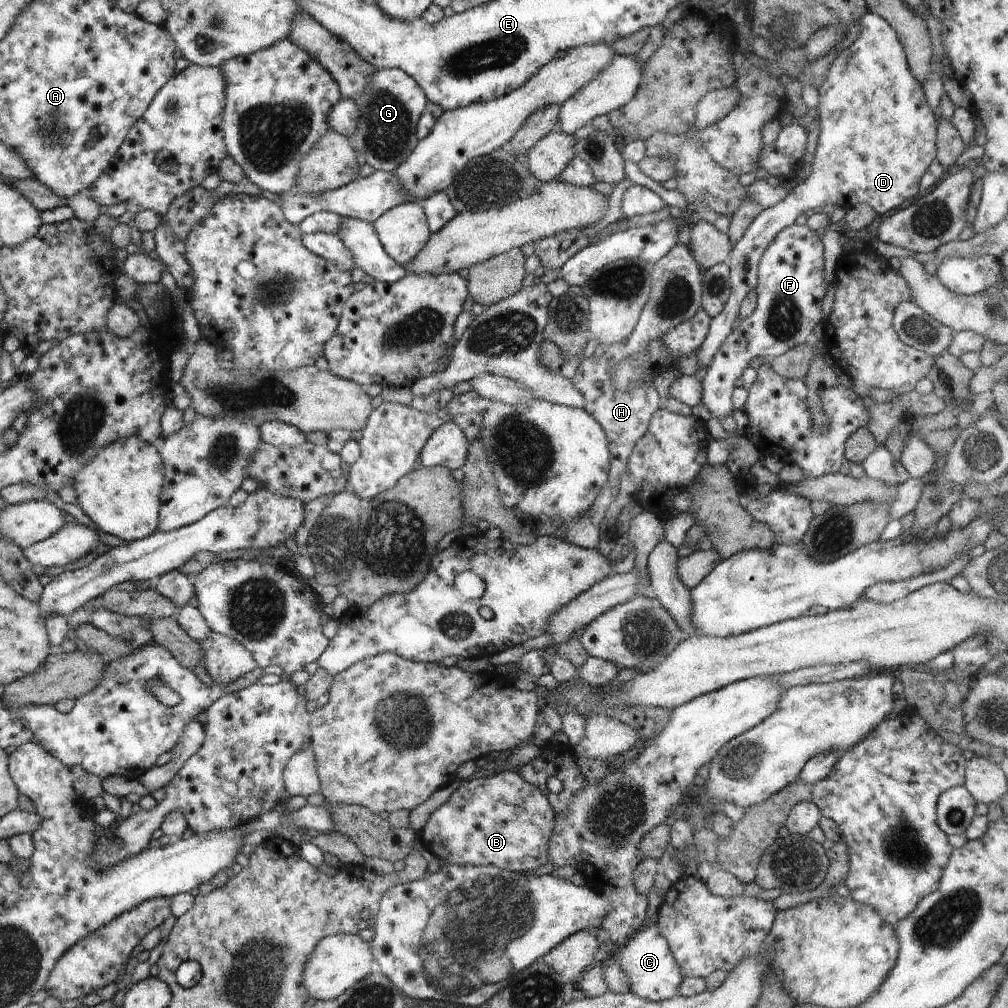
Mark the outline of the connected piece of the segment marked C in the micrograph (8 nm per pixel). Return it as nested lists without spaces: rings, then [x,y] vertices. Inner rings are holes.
[[[656,924],[642,927],[631,939],[628,939],[627,943],[616,947],[614,954],[616,962],[627,974],[630,992],[651,1001],[663,1001],[678,995],[684,976],[679,964],[672,956],[669,944],[659,933]]]

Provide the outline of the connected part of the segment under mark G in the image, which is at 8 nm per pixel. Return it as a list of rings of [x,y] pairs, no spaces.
[[[377,69],[369,87],[354,99],[360,109],[356,132],[356,154],[364,154],[374,170],[393,173],[402,164],[419,141],[416,125],[429,100],[420,85],[403,70]]]

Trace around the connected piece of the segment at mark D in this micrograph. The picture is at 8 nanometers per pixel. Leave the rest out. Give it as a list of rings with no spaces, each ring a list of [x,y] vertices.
[[[872,12],[864,13],[858,23],[860,37],[838,54],[825,81],[818,86],[820,134],[810,175],[779,203],[760,212],[732,247],[728,260],[730,296],[722,312],[709,324],[710,332],[696,351],[699,367],[694,376],[701,381],[723,340],[736,326],[741,302],[757,285],[761,256],[781,230],[793,225],[798,215],[827,204],[848,210],[864,203],[878,214],[896,210],[920,191],[920,179],[937,158],[938,122],[928,107],[922,85],[912,76],[896,31],[885,18]]]

